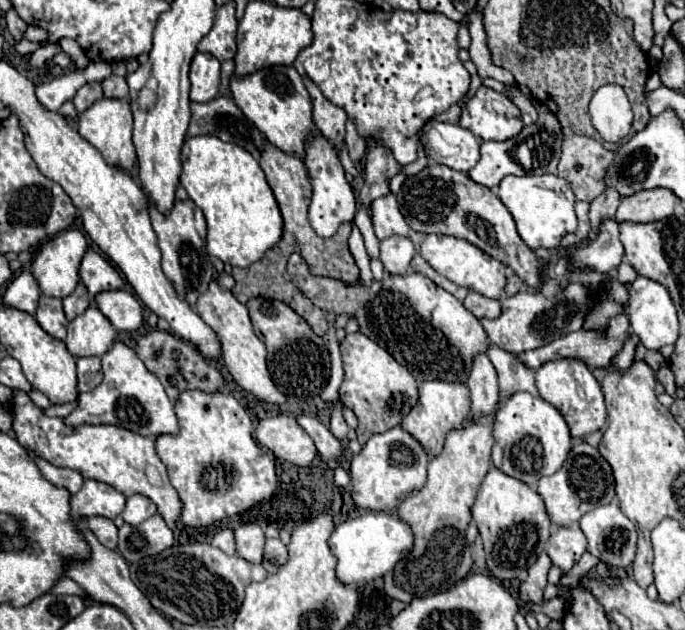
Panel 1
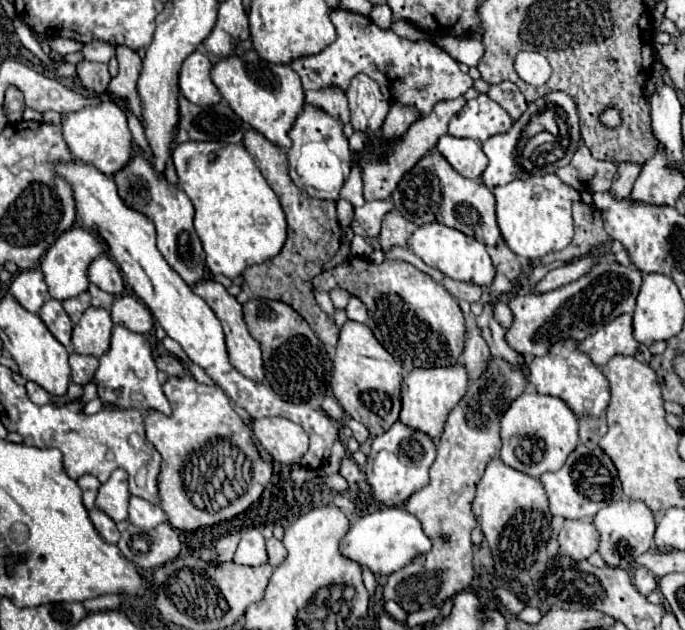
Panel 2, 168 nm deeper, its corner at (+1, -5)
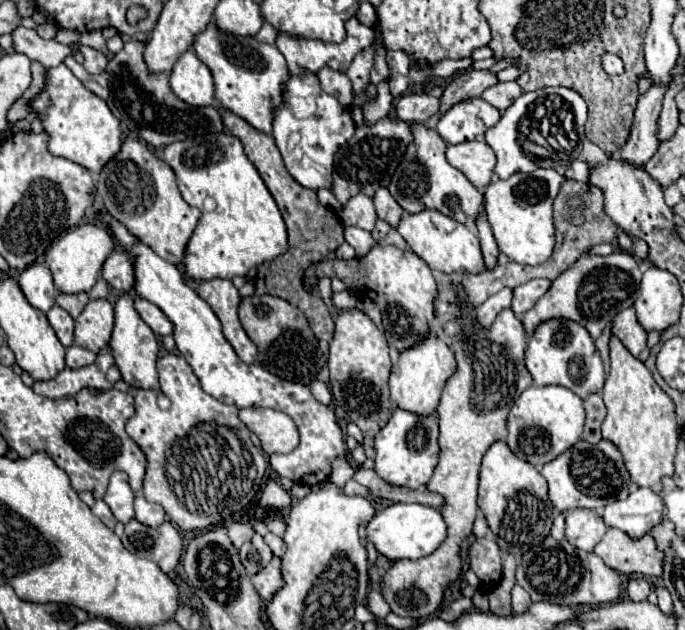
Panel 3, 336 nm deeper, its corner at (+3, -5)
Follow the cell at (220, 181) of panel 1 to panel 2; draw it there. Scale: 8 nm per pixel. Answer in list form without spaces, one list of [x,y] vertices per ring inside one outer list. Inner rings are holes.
[[[184,142],[172,150],[178,186],[196,208],[194,226],[212,274],[240,276],[248,266],[274,258],[286,240],[286,218],[252,156],[240,144]]]

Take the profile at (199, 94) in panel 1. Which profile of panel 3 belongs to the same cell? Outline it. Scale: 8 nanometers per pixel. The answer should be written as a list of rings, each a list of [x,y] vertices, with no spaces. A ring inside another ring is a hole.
[[[186,50],[172,74],[170,86],[174,94],[190,106],[210,106],[214,104],[214,82],[208,66],[198,60],[194,50]]]

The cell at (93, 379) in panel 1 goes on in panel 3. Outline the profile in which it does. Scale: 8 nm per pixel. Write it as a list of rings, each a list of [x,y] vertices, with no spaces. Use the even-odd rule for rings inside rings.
[[[74,344],[66,350],[66,366],[68,368],[84,368],[86,364],[94,364],[94,356],[96,356],[94,352]]]

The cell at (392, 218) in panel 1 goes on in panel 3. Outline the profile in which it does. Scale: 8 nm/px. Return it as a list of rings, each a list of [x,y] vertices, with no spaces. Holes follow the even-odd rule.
[[[352,196],[342,212],[338,214],[342,224],[344,226],[356,226],[356,228],[362,228],[362,230],[368,230],[372,232],[374,230],[374,224],[376,224],[376,212],[374,212],[374,200],[368,198],[368,196]]]

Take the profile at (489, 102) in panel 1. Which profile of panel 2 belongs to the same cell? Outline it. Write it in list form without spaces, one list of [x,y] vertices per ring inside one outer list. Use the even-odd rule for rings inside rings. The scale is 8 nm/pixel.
[[[480,94],[476,100],[468,100],[466,106],[450,120],[448,134],[454,138],[484,142],[488,136],[508,132],[510,126],[512,118],[508,112],[486,94]]]

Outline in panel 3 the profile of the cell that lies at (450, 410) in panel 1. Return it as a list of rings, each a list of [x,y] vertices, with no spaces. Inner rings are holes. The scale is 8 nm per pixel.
[[[426,336],[414,348],[404,350],[398,364],[394,364],[390,374],[392,400],[398,402],[398,408],[402,410],[430,416],[430,412],[436,412],[442,388],[446,386],[446,380],[450,376],[454,376],[454,352],[438,336]]]

